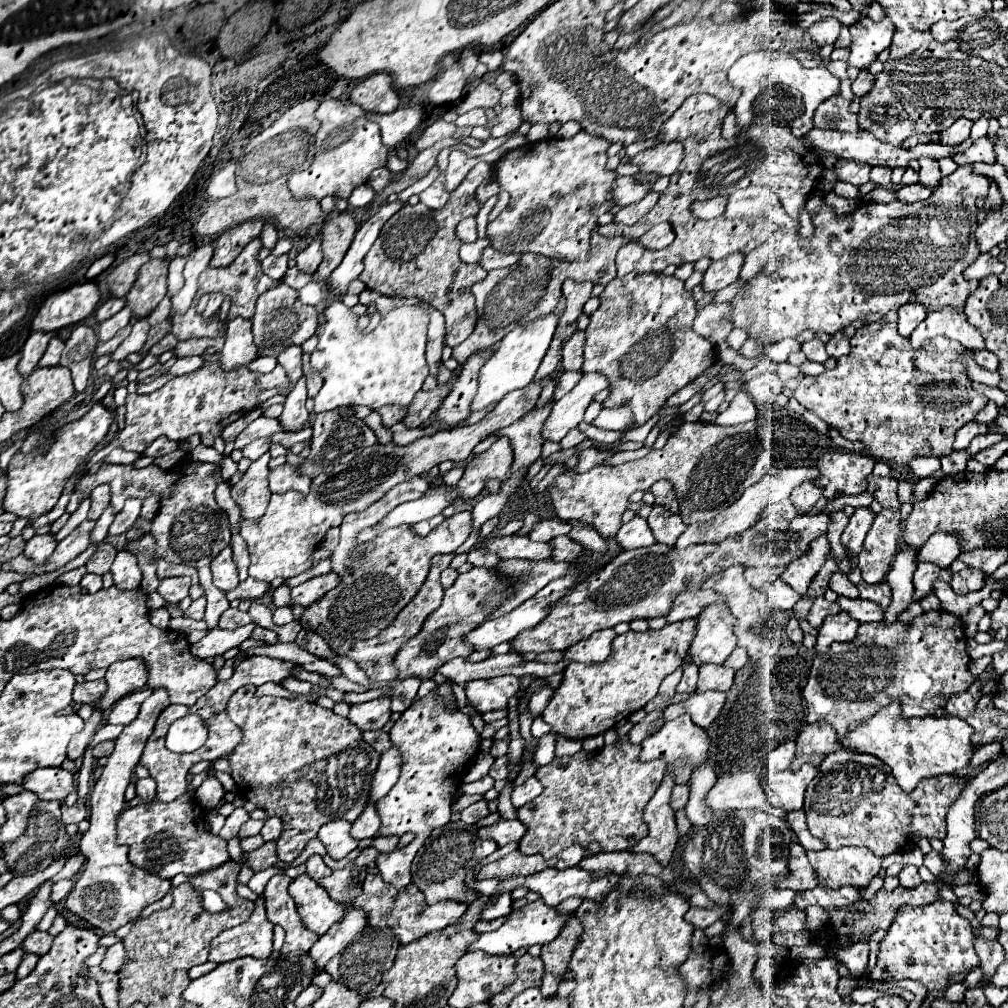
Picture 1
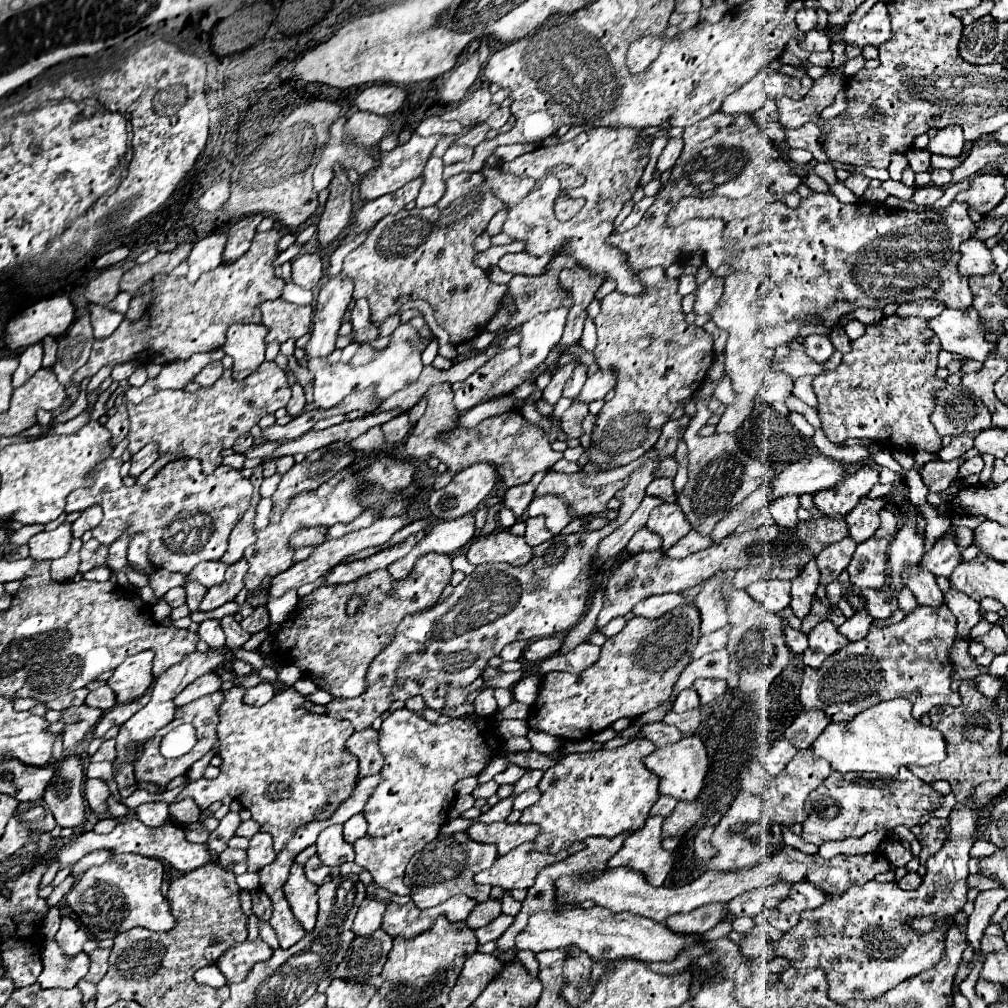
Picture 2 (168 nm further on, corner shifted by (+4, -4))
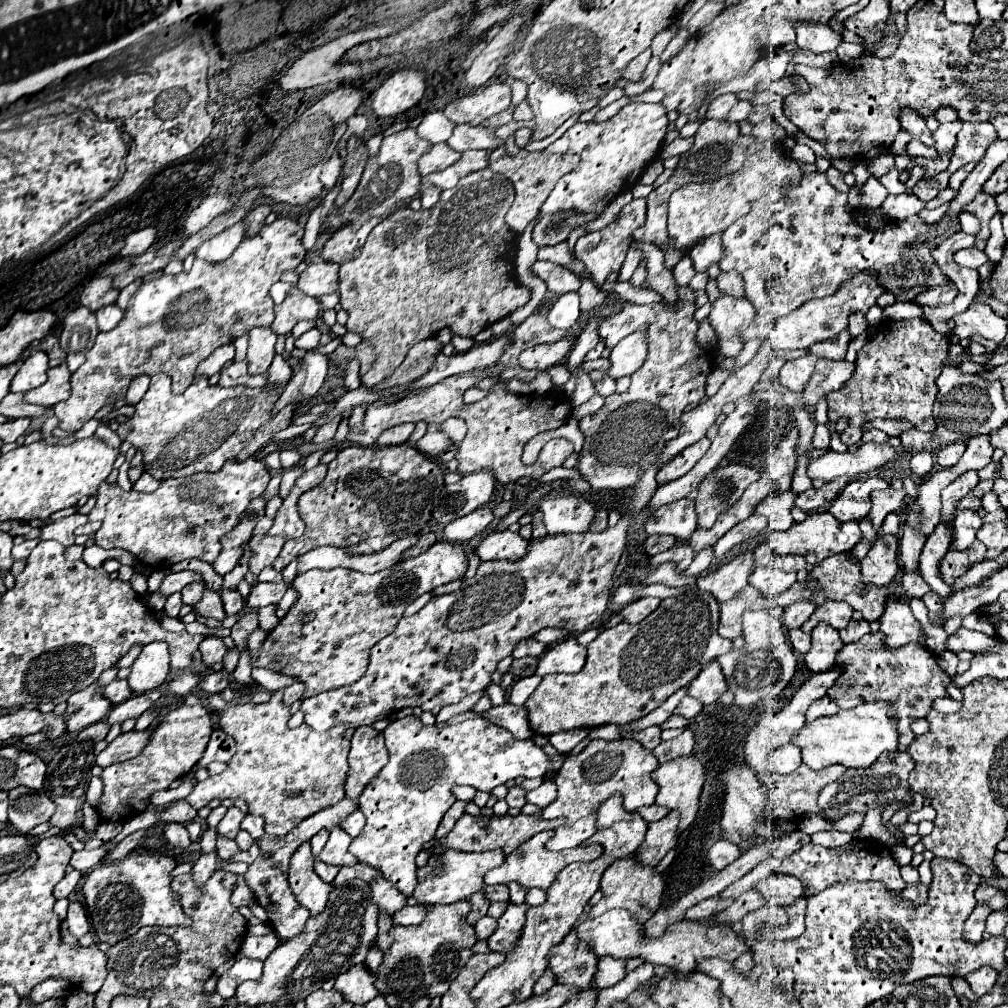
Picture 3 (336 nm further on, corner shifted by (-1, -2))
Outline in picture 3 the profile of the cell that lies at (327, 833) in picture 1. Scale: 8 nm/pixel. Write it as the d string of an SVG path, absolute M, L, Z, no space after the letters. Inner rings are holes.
M335 827L335 829L331 831L331 837L329 837L327 845L325 845L323 851L319 853L319 859L321 859L323 863L337 865L337 867L355 865L357 859L349 853L349 843L351 843L351 837L349 837L341 827Z

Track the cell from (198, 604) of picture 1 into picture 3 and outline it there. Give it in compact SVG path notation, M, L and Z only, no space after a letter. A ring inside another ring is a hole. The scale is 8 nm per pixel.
M241 555L239 565L237 565L231 573L227 573L227 575L223 577L223 589L235 589L237 583L245 577L247 571L249 571L249 555Z

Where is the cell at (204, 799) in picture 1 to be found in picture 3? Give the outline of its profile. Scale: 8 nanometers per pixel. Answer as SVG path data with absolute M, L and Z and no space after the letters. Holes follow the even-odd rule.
M275 691L271 701L263 705L227 705L221 695L207 695L207 701L217 709L225 733L235 739L237 753L221 775L197 783L195 791L187 797L195 809L205 807L213 799L243 799L249 805L251 815L261 815L265 819L267 833L287 835L299 821L345 797L343 783L349 767L349 741L343 739L343 725L335 725L325 733L317 733L309 725L289 729L289 707L281 703L279 691Z

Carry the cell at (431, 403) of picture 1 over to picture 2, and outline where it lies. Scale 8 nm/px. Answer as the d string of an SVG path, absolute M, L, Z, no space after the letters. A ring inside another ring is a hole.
M400 413L400 415L396 415L394 419L390 419L382 425L384 437L390 445L400 443L410 433L410 429L412 429L412 425L410 425L410 419L408 419L408 413Z

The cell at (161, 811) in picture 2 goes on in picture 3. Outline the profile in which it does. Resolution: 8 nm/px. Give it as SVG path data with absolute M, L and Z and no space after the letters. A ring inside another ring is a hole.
M169 823L169 825L165 827L165 839L167 839L173 847L183 847L183 849L187 849L187 847L191 845L191 839L189 839L187 829L185 829L183 825L179 825L179 823Z

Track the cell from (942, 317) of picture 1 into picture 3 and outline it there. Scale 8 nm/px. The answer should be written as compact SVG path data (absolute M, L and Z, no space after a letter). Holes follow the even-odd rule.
M973 303L965 313L955 315L953 321L955 321L953 333L959 339L979 335L993 343L1001 343L1007 335L1007 321L999 317L989 305Z

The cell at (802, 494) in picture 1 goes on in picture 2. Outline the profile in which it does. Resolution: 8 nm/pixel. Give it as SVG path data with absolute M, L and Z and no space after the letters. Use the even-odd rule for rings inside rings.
M780 497L774 503L770 503L768 509L778 525L782 525L782 527L798 525L798 515L796 515L796 511L800 509L798 497Z

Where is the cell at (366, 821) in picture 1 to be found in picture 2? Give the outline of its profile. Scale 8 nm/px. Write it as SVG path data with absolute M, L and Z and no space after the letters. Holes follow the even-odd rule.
M358 813L354 817L350 817L346 823L344 823L344 839L348 843L354 843L356 839L364 837L366 835L366 819L364 819L364 813Z

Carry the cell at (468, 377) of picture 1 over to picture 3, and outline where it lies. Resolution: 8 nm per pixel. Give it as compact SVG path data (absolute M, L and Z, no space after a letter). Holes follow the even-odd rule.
M563 337L551 345L537 345L519 355L519 365L523 369L549 369L561 363L573 347L575 337Z

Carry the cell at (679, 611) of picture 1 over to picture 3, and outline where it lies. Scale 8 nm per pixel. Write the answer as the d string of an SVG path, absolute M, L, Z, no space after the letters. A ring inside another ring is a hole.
M643 597L643 599L637 599L637 601L629 603L629 605L625 605L619 611L619 615L623 617L623 623L635 625L635 623L641 623L649 613L653 613L655 607L659 607L659 599L655 599L655 597Z

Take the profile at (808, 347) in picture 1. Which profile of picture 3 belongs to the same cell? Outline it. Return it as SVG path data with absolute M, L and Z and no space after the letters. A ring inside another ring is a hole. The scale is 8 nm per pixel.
M843 329L839 335L835 335L833 341L819 341L819 343L813 343L813 345L809 347L809 353L821 355L821 357L827 357L827 359L845 359L849 339L851 339L849 331Z

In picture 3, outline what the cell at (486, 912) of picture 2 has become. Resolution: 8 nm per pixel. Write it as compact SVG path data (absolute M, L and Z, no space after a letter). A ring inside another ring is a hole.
M483 917L475 923L475 937L477 939L489 939L489 935L495 931L495 923L497 919L493 917Z

